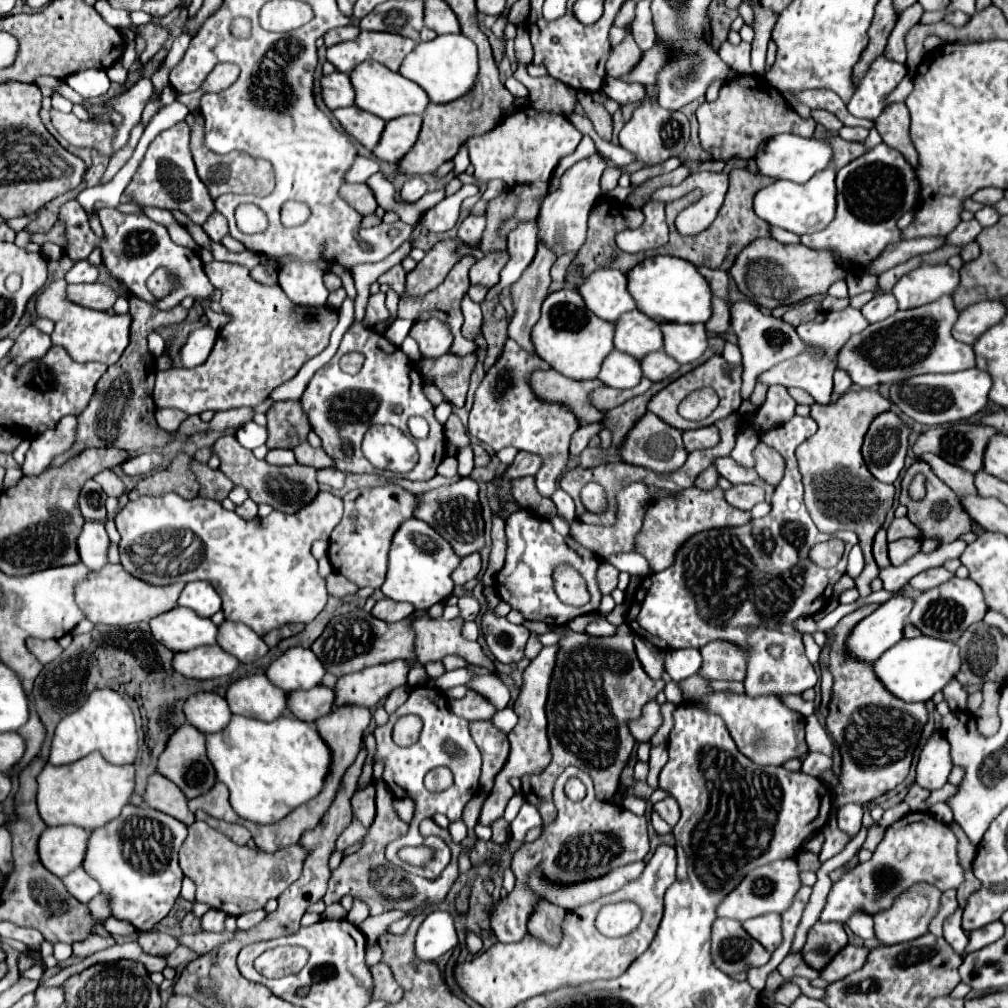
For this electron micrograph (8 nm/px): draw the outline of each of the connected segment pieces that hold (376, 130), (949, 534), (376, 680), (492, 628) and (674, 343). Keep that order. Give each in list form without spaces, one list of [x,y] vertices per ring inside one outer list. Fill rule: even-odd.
[[[356,105],[334,109],[332,115],[338,119],[342,129],[348,135],[352,135],[360,145],[364,145],[366,149],[372,151],[374,145],[378,145],[378,139],[382,135],[382,127],[386,125],[386,121],[382,121],[380,117],[366,113],[366,111],[358,109]]]
[[[922,459],[914,461],[914,463],[906,469],[906,475],[904,475],[904,479],[902,479],[900,503],[908,507],[908,519],[922,531],[924,537],[938,537],[942,543],[948,543],[948,541],[954,541],[954,539],[958,539],[962,533],[968,533],[968,531],[972,529],[972,521],[970,521],[968,513],[964,511],[964,507],[960,505],[956,493],[954,493],[948,485],[944,485],[944,483],[932,473],[930,465],[928,465],[926,461],[922,461]],[[918,471],[922,471],[922,473],[926,475],[926,479],[928,479],[928,481],[926,481],[926,497],[924,497],[922,501],[912,501],[910,495],[908,495],[908,485],[910,485],[912,477],[914,477]]]
[[[398,659],[394,663],[376,665],[358,673],[344,675],[336,681],[334,687],[334,707],[358,705],[372,709],[378,701],[388,697],[392,689],[404,685],[408,671],[408,663]]]
[[[484,587],[484,599],[488,603],[488,609],[482,615],[482,635],[488,643],[488,649],[496,657],[496,661],[502,663],[516,663],[524,657],[524,647],[530,637],[528,629],[522,625],[512,625],[506,617],[498,617],[494,613],[494,607],[500,603],[498,593],[494,587]]]
[[[662,323],[660,331],[664,335],[664,353],[678,363],[690,363],[698,359],[708,347],[706,329],[702,323]]]

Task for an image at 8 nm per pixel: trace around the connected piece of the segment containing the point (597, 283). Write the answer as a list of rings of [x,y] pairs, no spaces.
[[[614,269],[594,271],[594,275],[586,277],[576,291],[596,317],[610,323],[616,323],[622,313],[636,309],[636,303],[626,289],[626,275]]]

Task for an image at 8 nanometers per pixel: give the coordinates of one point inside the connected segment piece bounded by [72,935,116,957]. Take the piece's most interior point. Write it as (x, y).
(85, 948)

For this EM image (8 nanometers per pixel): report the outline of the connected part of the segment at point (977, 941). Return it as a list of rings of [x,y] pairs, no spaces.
[[[996,921],[996,923],[990,923],[986,927],[980,927],[976,931],[972,931],[968,935],[968,945],[966,945],[966,951],[964,953],[972,953],[972,951],[978,951],[994,941],[998,941],[998,937],[1004,933],[1004,923],[1002,921]]]

